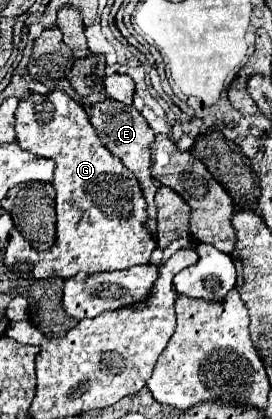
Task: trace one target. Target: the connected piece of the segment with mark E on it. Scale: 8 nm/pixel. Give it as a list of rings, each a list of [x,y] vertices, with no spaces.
[[[105,99],[105,101],[99,101],[91,107],[91,123],[93,127],[97,129],[97,135],[99,139],[103,141],[103,145],[115,155],[121,159],[121,163],[139,179],[141,187],[143,187],[143,195],[147,199],[147,213],[149,213],[149,219],[145,221],[147,229],[151,233],[155,233],[155,193],[157,193],[157,187],[153,185],[153,177],[149,173],[151,169],[151,153],[149,153],[149,147],[155,139],[155,133],[153,129],[147,125],[147,121],[143,119],[143,115],[133,107],[133,105],[125,105],[125,103],[119,103],[119,101],[113,101],[113,99]]]

